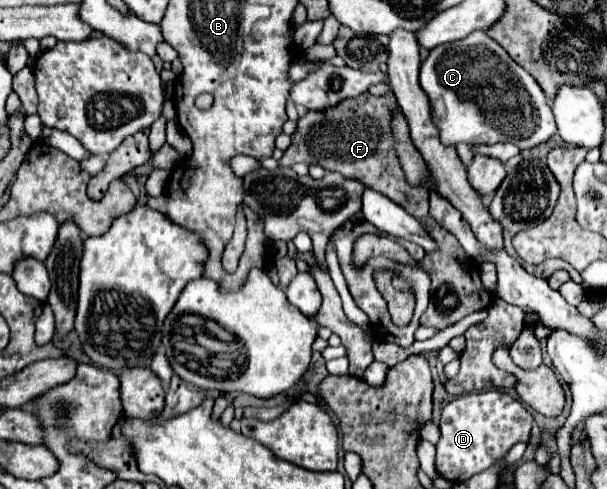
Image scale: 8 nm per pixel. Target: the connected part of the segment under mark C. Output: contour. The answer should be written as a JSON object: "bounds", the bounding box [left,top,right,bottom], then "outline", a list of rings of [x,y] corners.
{"bounds":[420,30,556,150],"outline":[[[484,30],[430,50],[422,62],[420,86],[430,98],[430,114],[444,146],[456,146],[458,142],[472,146],[512,142],[526,150],[556,134],[554,114],[538,82]]]}

